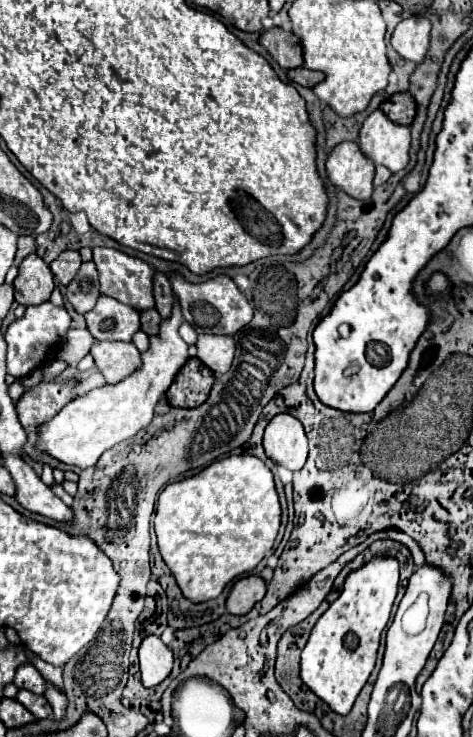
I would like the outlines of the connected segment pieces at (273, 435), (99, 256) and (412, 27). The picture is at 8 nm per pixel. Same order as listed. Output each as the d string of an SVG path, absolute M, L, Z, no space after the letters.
M289 413L275 415L265 429L263 447L271 461L291 471L303 469L307 459L307 437L301 421Z
M95 247L93 249L93 261L99 269L99 283L101 283L101 293L119 299L125 305L133 305L137 311L151 309L155 307L153 303L153 269L137 257L131 257L119 249L109 249L109 247Z
M407 17L395 27L391 45L403 59L419 63L427 53L429 31L431 23L425 17Z

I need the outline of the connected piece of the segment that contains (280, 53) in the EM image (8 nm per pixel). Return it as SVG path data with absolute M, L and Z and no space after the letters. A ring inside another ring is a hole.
M273 27L273 29L261 33L259 43L279 63L281 69L293 69L293 67L303 65L303 51L301 51L299 39L291 31Z

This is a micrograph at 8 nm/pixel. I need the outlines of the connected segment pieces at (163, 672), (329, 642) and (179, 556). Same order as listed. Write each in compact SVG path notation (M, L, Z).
M147 635L139 645L139 665L141 683L145 687L155 687L171 673L173 653L157 635Z
M373 555L367 563L363 563L359 569L355 569L347 575L347 579L343 583L343 591L329 605L329 609L319 617L319 621L315 623L315 627L309 635L307 645L301 651L301 679L303 679L303 683L309 685L309 689L339 715L347 715L351 711L359 691L363 689L363 685L367 683L367 679L375 667L379 637L389 621L391 607L393 607L393 601L397 595L397 585L399 585L397 559L391 555Z
M231 455L205 467L193 477L175 481L157 499L155 533L163 561L177 579L179 589L191 601L215 599L229 581L255 569L271 551L281 525L281 505L269 467L255 455Z

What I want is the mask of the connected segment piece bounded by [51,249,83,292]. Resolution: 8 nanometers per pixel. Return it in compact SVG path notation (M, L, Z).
M63 251L53 263L51 263L51 271L61 279L61 285L59 286L62 292L65 291L63 285L69 285L71 279L77 275L79 267L81 267L81 255L79 251Z

